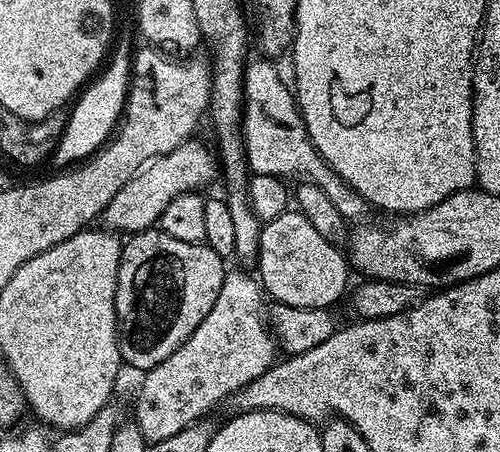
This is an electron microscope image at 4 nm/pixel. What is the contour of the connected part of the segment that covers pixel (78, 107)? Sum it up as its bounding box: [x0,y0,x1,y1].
[52,26,135,169]

